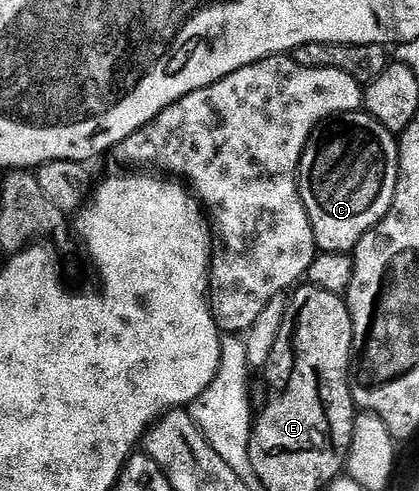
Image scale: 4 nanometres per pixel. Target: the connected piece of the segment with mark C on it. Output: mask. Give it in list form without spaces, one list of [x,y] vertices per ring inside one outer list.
[[[348,111],[317,127],[300,159],[298,186],[321,252],[355,252],[365,233],[386,217],[394,201],[399,168],[397,136],[367,111]]]

